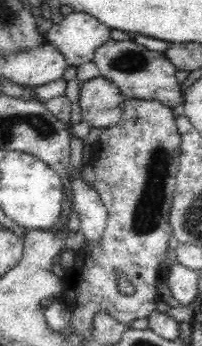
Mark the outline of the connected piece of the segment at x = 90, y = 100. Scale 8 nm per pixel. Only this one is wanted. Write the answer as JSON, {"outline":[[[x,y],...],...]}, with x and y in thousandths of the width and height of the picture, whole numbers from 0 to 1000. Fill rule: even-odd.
{"outline":[[[470,223],[401,243],[391,266],[406,347],[450,370],[545,370],[589,355],[619,283],[554,234]]]}

